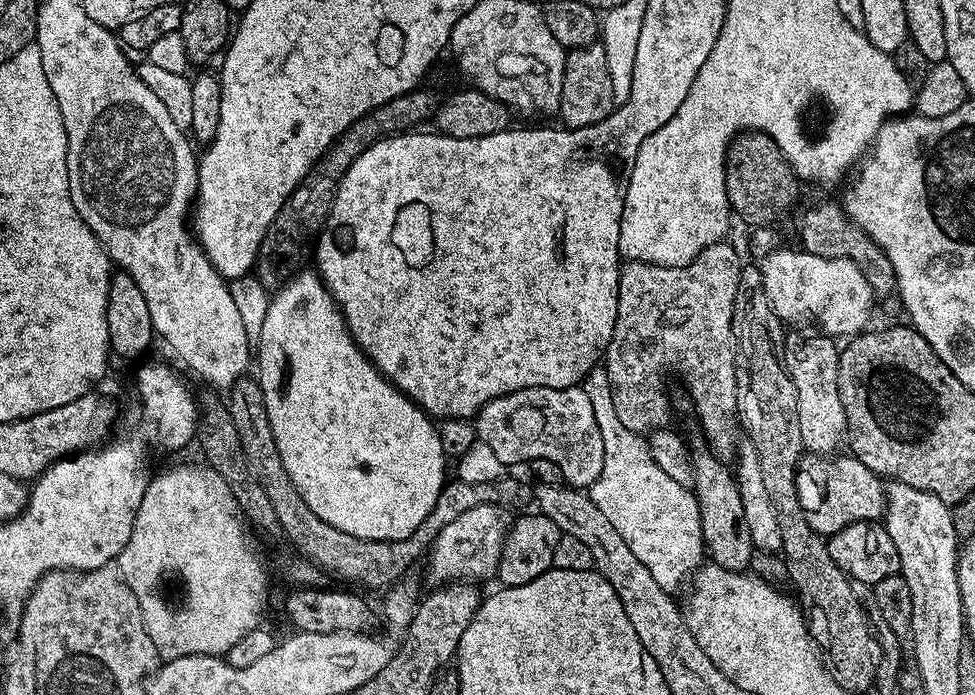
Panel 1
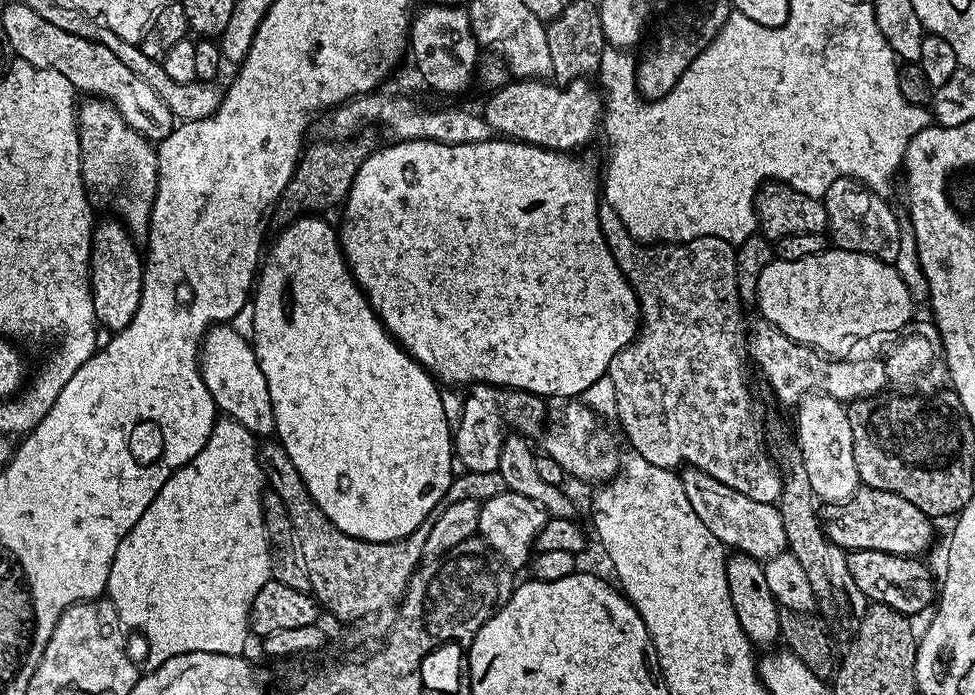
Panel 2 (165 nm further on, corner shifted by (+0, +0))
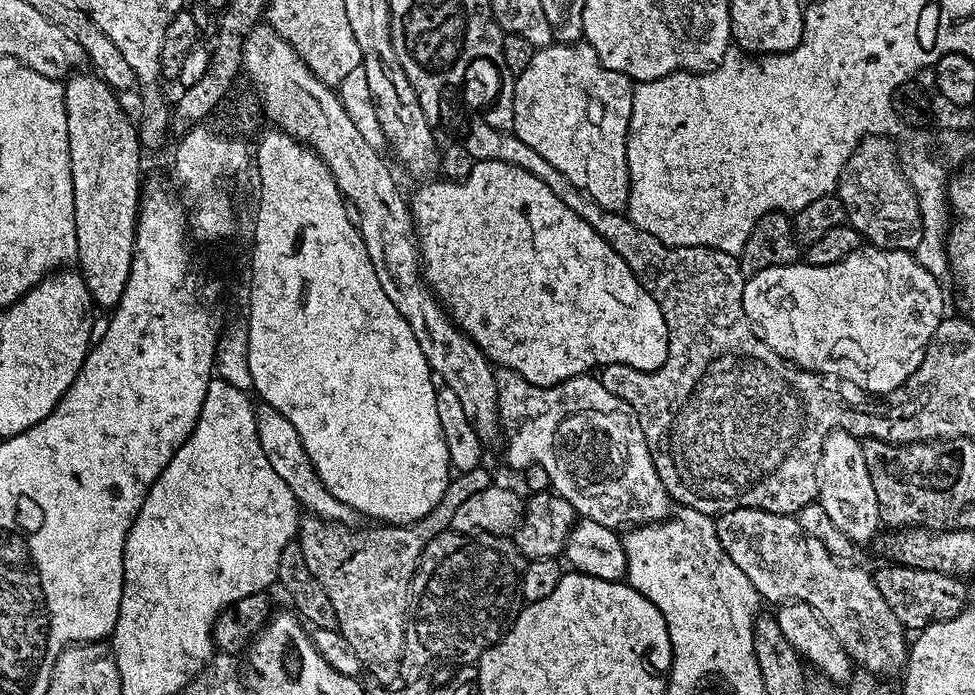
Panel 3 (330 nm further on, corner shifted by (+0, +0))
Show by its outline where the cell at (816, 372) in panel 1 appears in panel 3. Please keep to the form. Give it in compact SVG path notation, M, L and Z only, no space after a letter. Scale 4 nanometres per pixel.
M836 428L822 442L822 462L820 465L820 482L818 485L818 503L826 510L831 521L851 538L852 543L861 546L867 540L877 539L876 531L882 528L878 494L874 494L874 482L870 482L870 470L866 470L866 458L862 454L862 443L846 430Z

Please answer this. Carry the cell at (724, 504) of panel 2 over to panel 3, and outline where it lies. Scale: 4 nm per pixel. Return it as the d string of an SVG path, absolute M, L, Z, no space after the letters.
M739 508L733 512L723 513L716 520L716 537L726 550L726 554L754 582L754 590L765 600L775 602L795 602L810 606L826 622L826 626L842 642L846 654L863 671L872 672L881 678L899 677L908 663L909 637L906 629L898 618L894 618L894 610L886 606L886 598L878 594L878 586L873 573L863 572L860 568L851 568L848 562L841 562L833 557L826 546L817 538L812 537L799 525L797 517L789 514L783 516L777 512L767 512L761 508Z

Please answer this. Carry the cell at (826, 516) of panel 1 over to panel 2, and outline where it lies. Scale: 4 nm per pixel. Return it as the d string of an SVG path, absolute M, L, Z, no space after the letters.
M861 486L846 503L827 505L822 516L826 521L824 535L845 550L882 550L895 556L920 558L932 544L933 521L929 516L918 510L914 502L906 502L906 498L886 490Z

